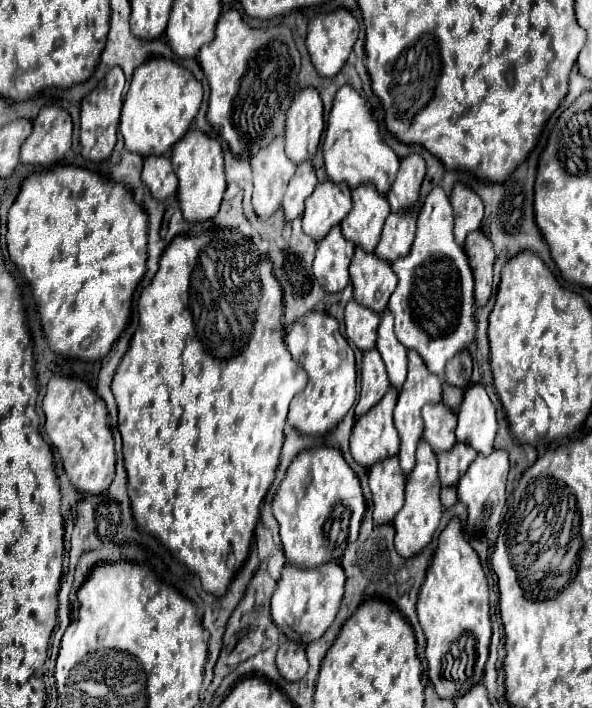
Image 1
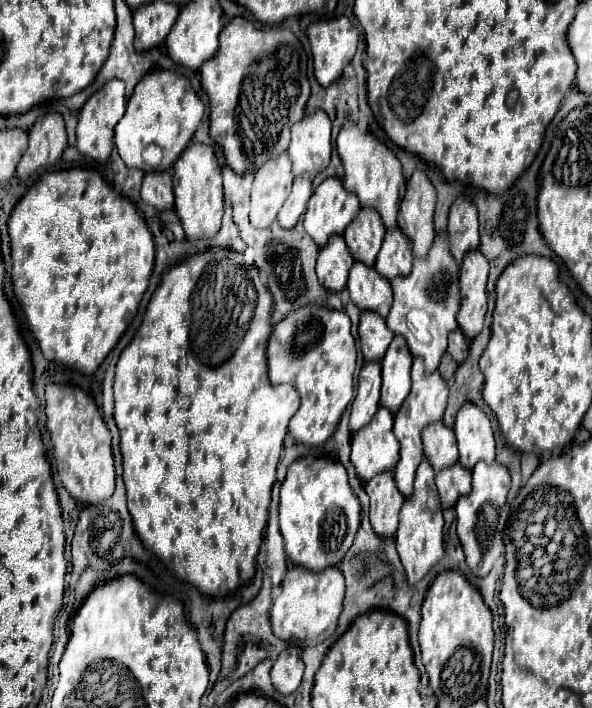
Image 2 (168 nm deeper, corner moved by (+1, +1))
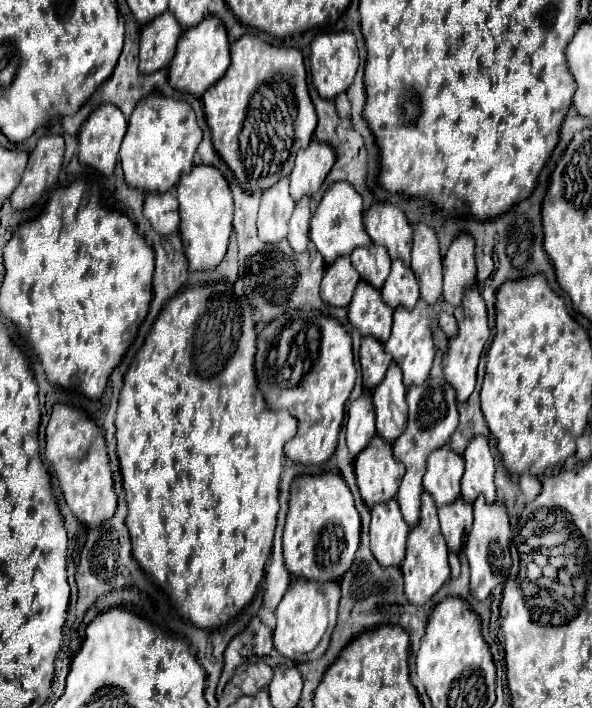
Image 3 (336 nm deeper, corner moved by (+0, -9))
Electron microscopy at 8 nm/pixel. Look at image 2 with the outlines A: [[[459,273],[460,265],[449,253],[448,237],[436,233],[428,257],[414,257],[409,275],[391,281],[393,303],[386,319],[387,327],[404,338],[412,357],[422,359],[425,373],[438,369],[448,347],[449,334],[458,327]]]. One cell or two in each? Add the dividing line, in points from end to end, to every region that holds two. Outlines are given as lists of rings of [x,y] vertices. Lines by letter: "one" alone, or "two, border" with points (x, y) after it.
A: one

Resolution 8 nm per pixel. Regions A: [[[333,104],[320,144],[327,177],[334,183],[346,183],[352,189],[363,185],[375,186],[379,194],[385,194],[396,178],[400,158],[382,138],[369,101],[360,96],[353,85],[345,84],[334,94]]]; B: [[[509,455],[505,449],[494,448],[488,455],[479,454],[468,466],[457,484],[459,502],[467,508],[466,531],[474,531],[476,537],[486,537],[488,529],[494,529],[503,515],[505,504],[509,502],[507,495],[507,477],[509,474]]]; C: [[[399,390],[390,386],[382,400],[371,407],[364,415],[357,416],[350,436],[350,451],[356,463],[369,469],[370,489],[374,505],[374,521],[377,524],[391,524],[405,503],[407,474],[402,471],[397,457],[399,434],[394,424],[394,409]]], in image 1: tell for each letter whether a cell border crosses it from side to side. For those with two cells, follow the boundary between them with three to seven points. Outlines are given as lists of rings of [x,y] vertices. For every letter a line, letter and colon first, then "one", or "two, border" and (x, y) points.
A: one
B: one
C: two, border (396, 456), (390, 455), (381, 458), (369, 468)

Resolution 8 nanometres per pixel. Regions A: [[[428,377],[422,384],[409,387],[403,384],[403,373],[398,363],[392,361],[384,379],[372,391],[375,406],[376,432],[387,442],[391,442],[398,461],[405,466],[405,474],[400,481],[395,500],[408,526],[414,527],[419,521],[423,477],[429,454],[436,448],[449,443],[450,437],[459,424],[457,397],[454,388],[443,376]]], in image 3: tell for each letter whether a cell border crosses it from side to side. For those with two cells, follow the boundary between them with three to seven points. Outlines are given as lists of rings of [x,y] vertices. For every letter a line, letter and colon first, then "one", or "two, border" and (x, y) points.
A: two, border (407, 387), (405, 391), (408, 409), (406, 424), (393, 440), (393, 443)

